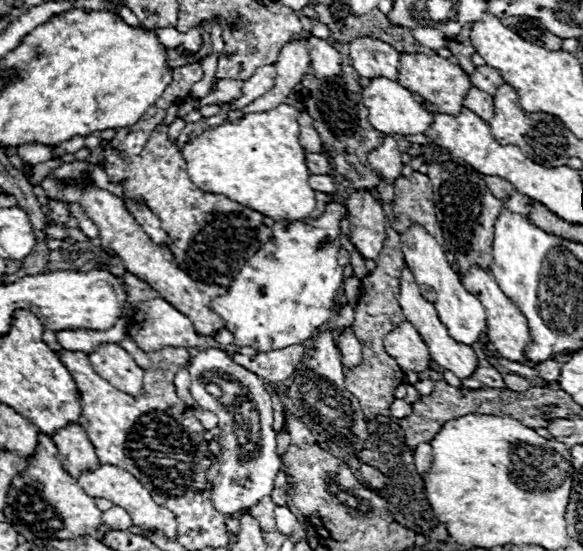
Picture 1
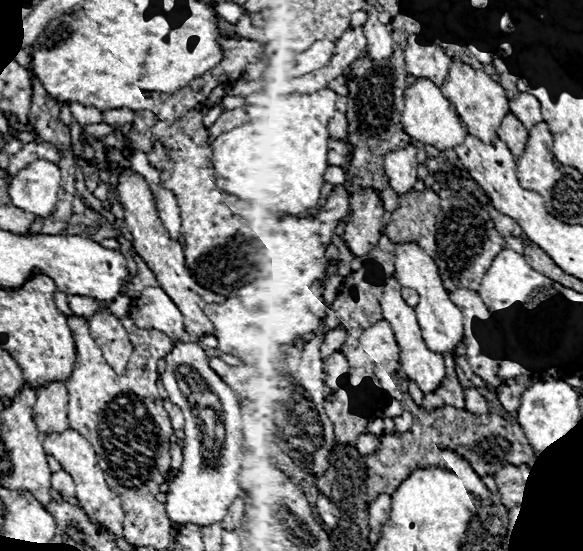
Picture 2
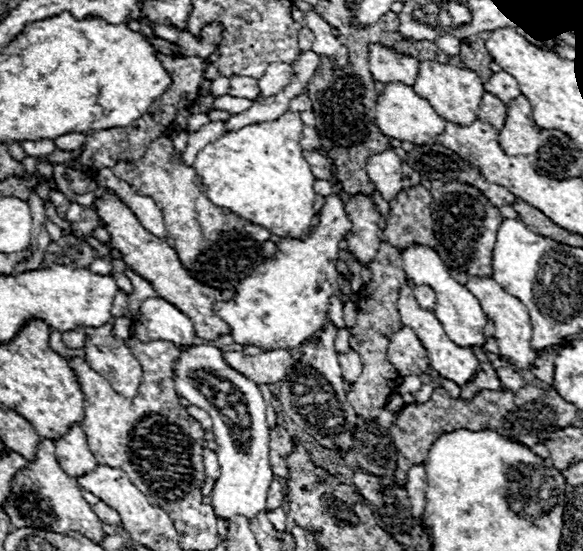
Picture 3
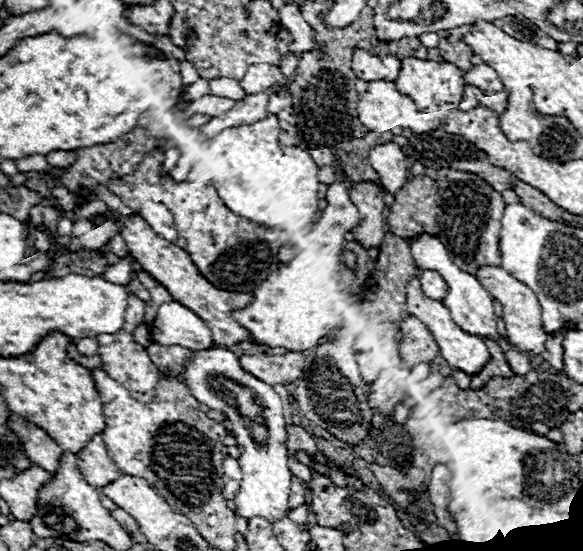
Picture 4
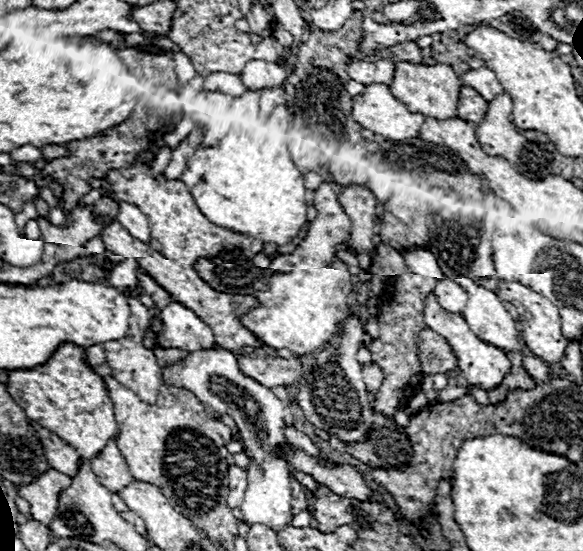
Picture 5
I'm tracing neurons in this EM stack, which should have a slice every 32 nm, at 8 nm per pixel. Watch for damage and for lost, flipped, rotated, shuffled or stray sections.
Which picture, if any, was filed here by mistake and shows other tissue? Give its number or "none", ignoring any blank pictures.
none

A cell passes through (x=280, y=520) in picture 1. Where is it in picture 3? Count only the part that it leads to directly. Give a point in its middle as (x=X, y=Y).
(x=278, y=518)

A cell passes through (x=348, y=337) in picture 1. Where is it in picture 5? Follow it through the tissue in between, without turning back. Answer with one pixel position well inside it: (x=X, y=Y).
(x=374, y=377)

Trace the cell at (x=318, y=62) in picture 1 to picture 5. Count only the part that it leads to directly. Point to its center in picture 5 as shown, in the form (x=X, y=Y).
(x=287, y=12)

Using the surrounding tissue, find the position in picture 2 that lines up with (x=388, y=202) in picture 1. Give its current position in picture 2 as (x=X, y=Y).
(x=389, y=207)

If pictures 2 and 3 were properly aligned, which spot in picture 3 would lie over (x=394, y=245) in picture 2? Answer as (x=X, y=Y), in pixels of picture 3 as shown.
(x=396, y=246)

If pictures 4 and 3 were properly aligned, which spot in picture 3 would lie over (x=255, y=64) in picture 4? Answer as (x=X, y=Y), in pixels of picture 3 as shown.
(x=275, y=64)

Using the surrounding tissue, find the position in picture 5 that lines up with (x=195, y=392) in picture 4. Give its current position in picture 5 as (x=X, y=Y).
(x=198, y=395)

